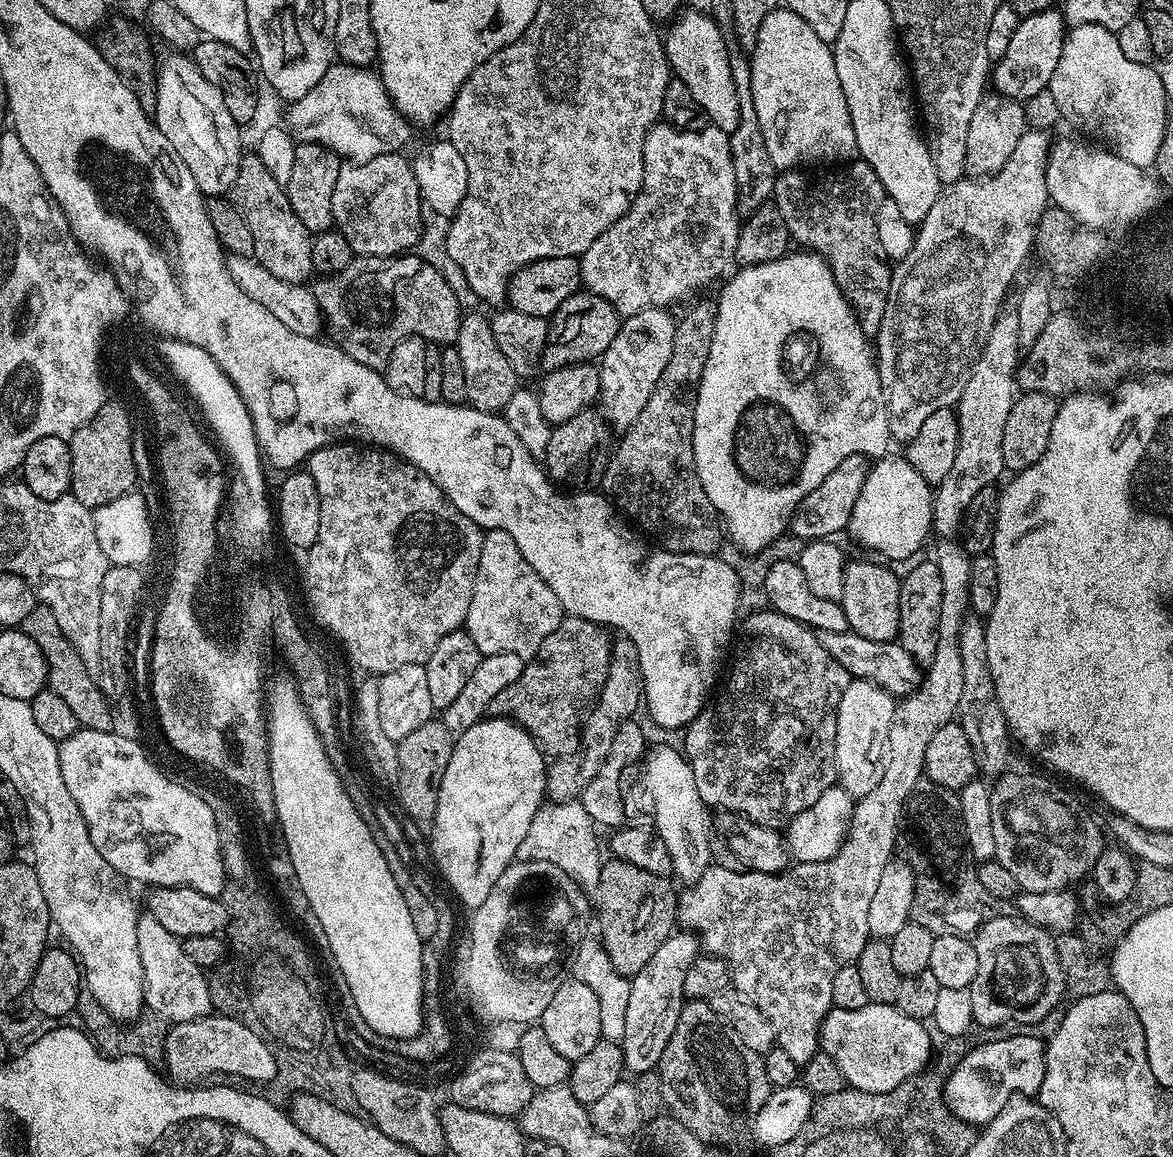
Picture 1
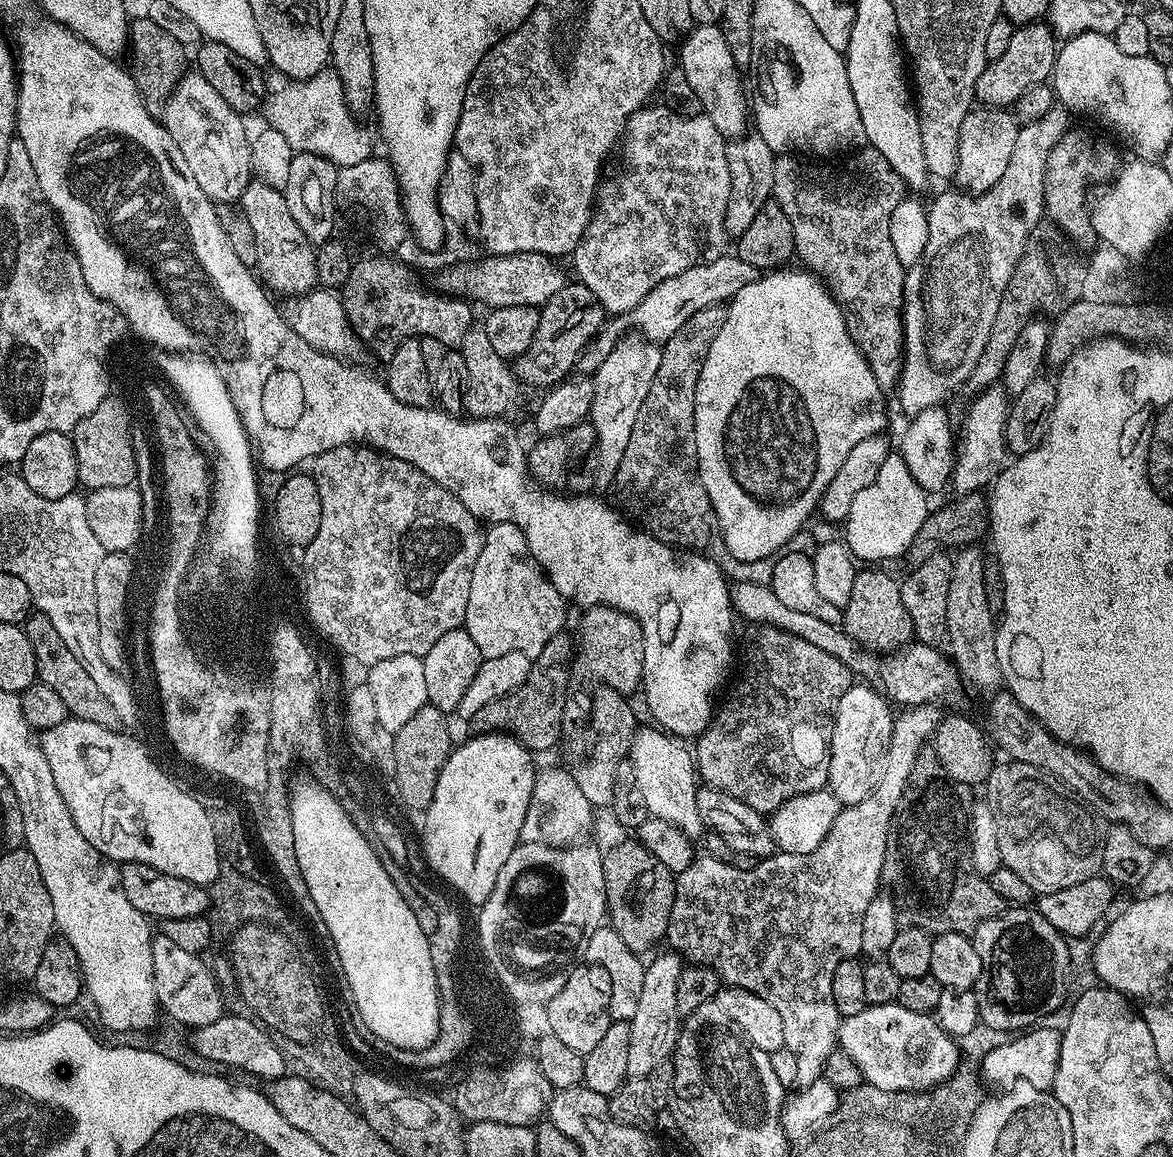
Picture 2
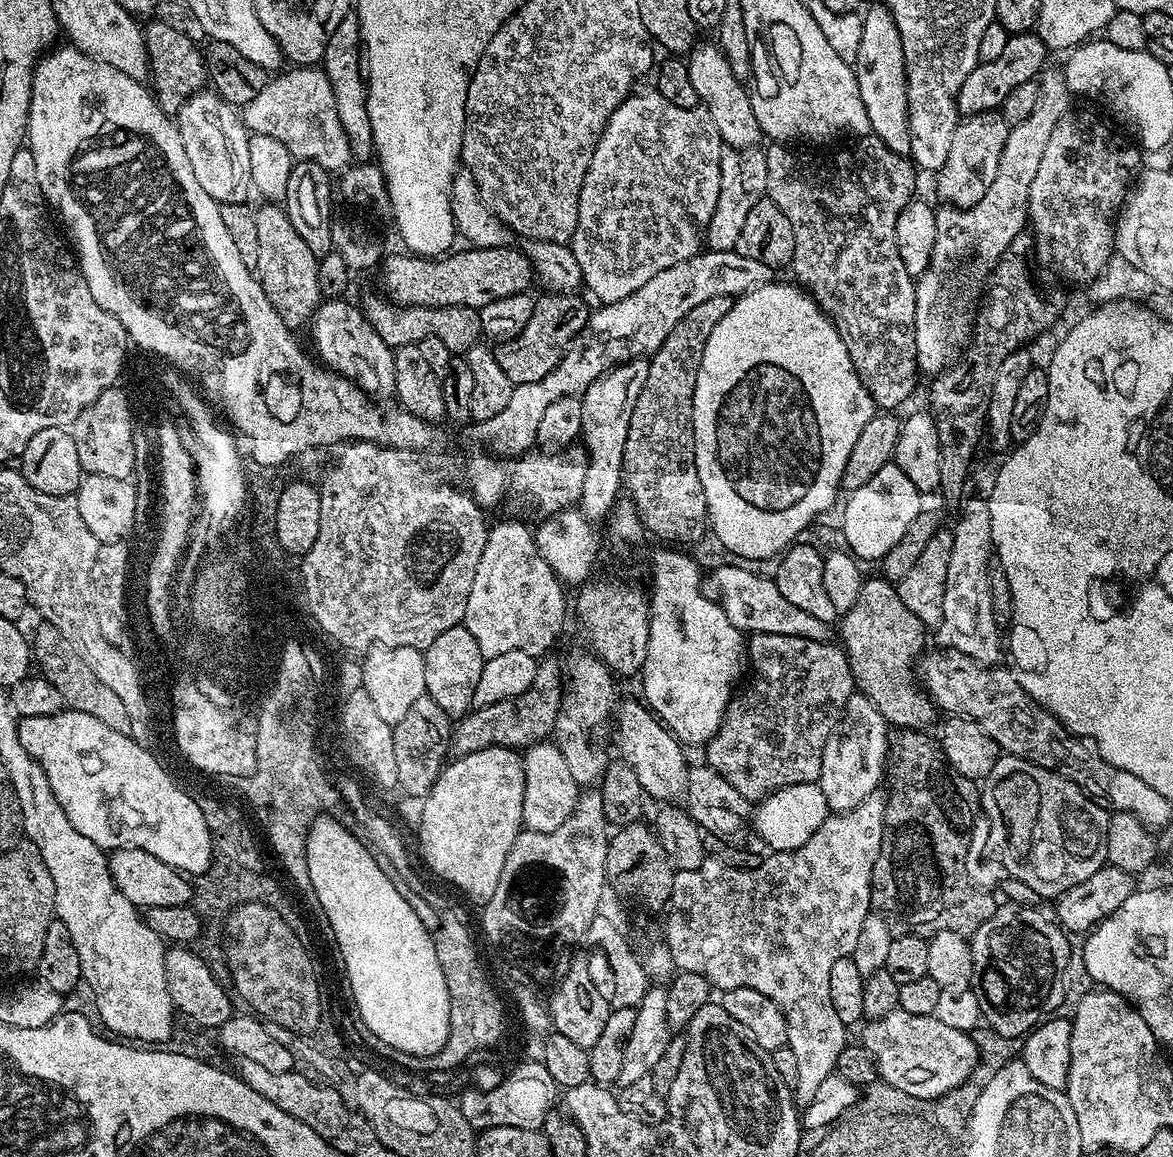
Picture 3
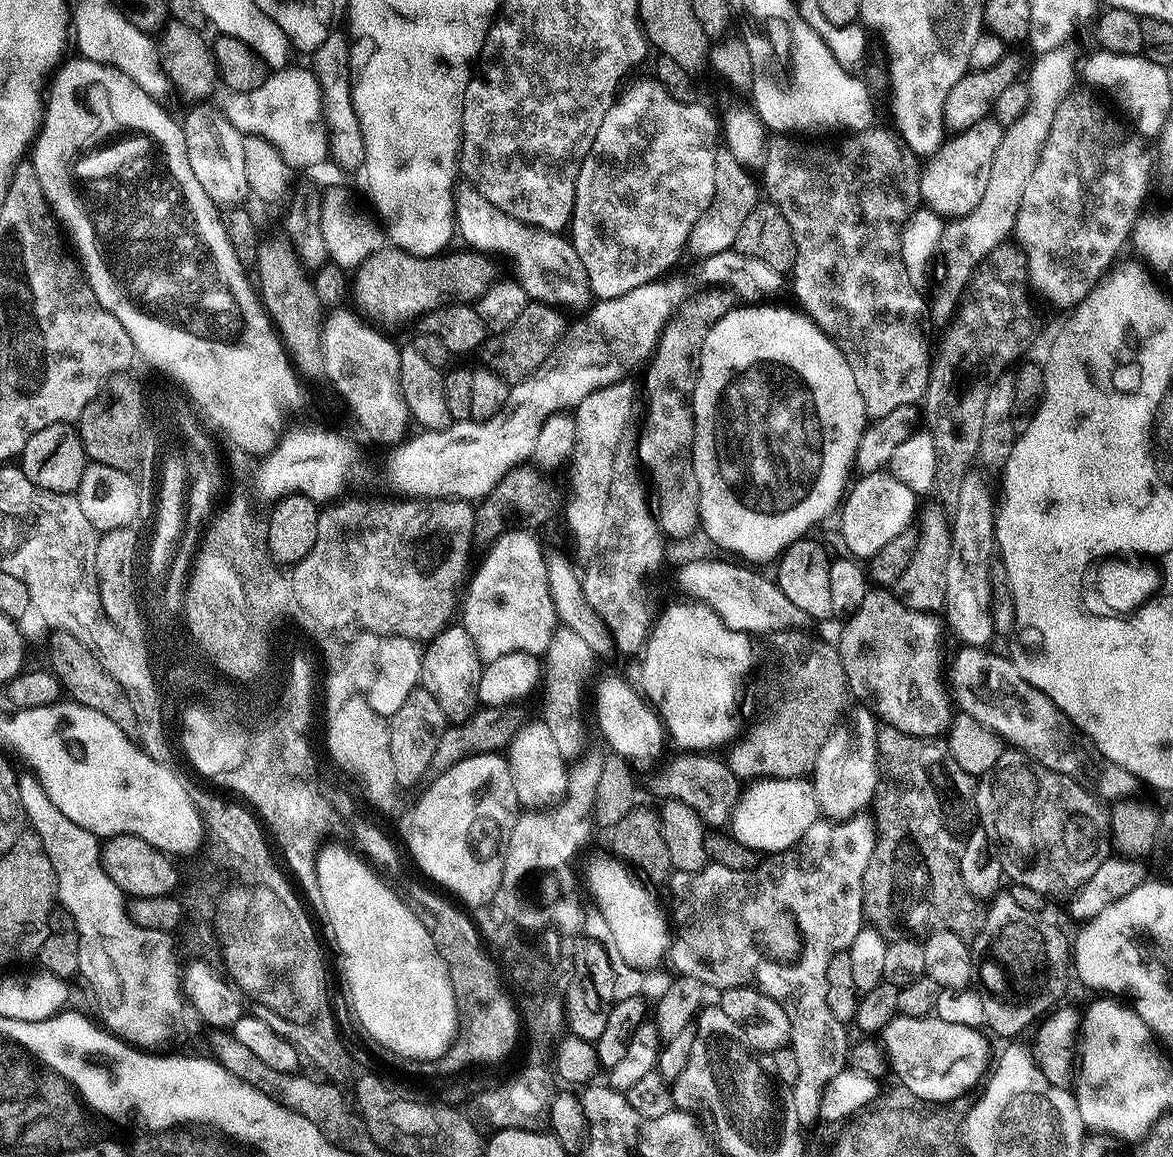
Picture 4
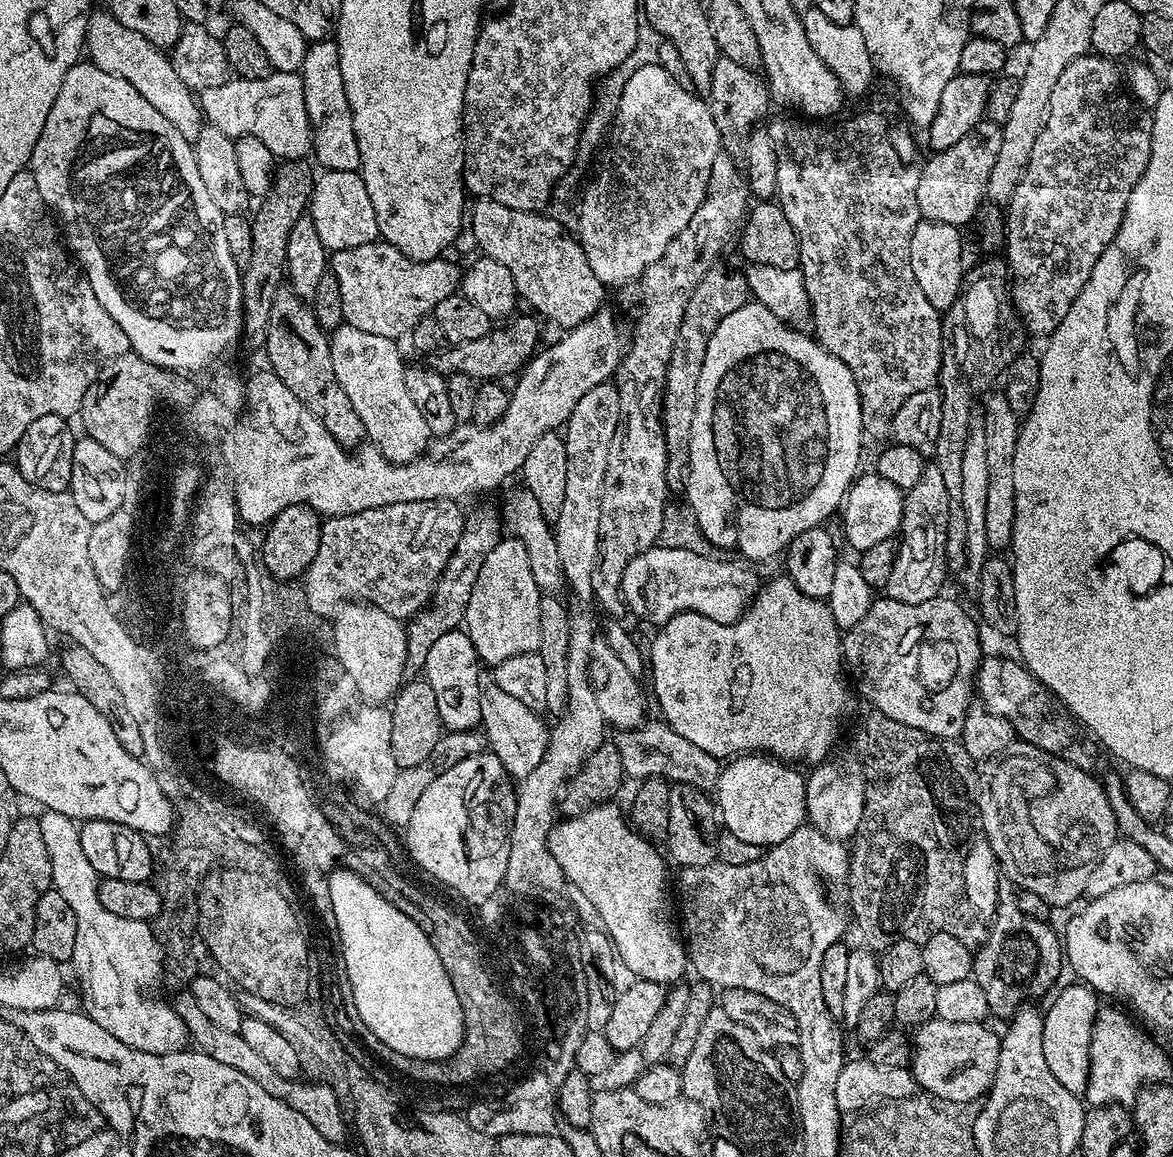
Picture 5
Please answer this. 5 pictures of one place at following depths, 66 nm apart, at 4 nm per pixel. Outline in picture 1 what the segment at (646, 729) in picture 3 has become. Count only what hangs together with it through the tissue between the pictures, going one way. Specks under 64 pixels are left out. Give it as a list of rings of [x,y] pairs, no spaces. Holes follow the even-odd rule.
[[[660,744],[657,748],[649,747],[642,760],[643,791],[648,792],[652,801],[650,816],[656,819],[654,831],[662,838],[666,850],[670,854],[672,872],[680,875],[684,882],[697,880],[713,863],[712,860],[712,820],[709,809],[698,794],[698,786],[694,786],[694,770],[690,770],[688,758],[679,747],[671,748],[668,744]]]

